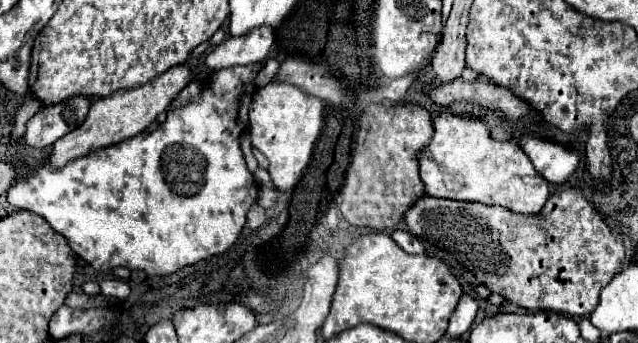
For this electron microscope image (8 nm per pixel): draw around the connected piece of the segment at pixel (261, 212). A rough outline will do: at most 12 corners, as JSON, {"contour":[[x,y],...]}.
{"contour":[[254,204],[247,213],[246,226],[259,229],[266,221],[265,210]]}

